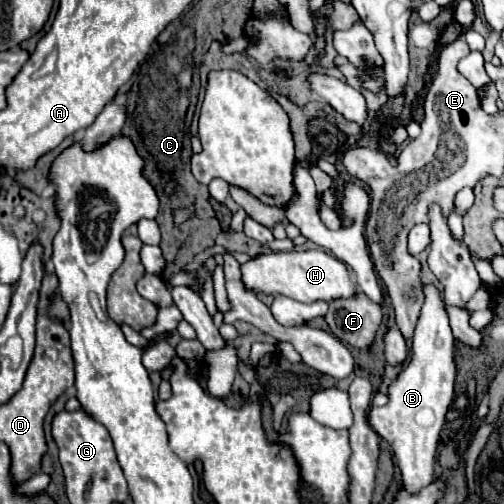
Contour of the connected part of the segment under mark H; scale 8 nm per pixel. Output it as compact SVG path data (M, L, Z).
M321 249L291 251L291 253L261 253L255 259L241 265L241 273L245 285L255 293L259 291L269 295L281 293L301 303L313 303L313 301L329 303L333 299L353 297L357 293L357 285L351 279L347 265Z

